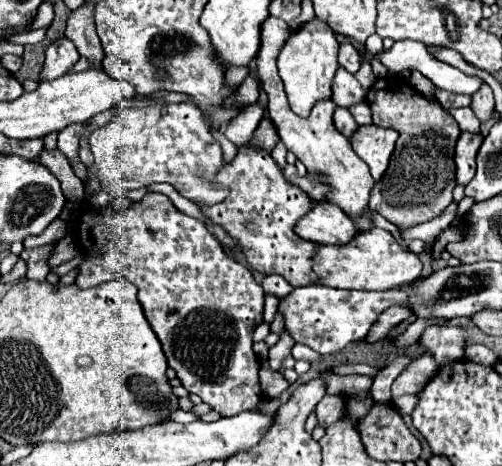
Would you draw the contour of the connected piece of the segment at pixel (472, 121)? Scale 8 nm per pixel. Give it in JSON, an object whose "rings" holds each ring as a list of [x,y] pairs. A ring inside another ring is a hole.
{"rings":[[[469,107],[447,109],[447,112],[451,113],[461,128],[461,131],[469,131],[473,135],[479,135],[481,133],[481,123],[477,121],[477,117],[473,117],[473,111]]]}

